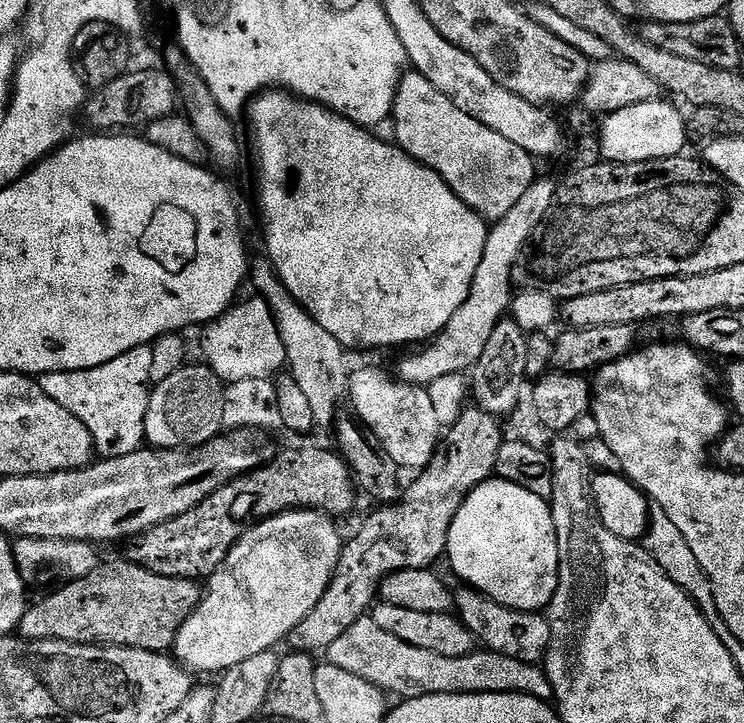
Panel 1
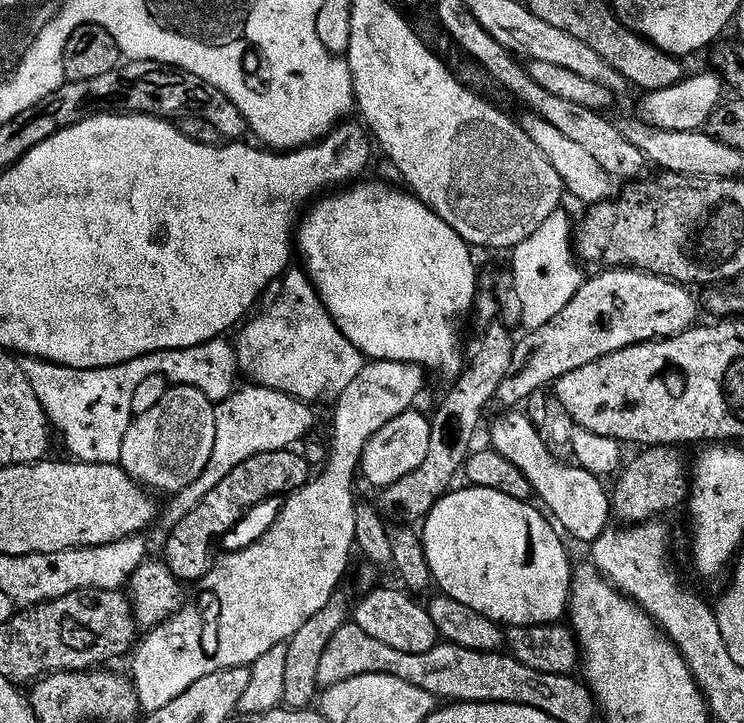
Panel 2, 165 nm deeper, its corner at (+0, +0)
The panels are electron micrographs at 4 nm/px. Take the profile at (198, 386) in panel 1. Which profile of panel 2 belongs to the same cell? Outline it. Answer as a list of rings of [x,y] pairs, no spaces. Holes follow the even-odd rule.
[[[180,382],[180,385],[169,387],[166,398],[162,398],[162,402],[158,402],[158,406],[154,406],[154,410],[149,410],[148,413],[135,417],[130,426],[130,430],[126,434],[126,442],[122,446],[122,458],[119,465],[126,470],[126,474],[130,474],[132,480],[137,480],[145,489],[155,490],[160,492],[172,492],[171,494],[179,494],[185,492],[191,484],[196,484],[198,478],[202,478],[202,474],[206,470],[206,466],[210,462],[210,458],[214,454],[214,434],[216,433],[216,404],[206,394],[202,394],[202,390],[198,390],[195,383]]]

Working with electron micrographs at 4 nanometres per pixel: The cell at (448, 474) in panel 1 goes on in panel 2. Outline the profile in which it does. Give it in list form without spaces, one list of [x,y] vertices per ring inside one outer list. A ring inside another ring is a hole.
[[[613,268],[601,271],[601,276],[585,279],[584,285],[574,294],[572,301],[554,318],[533,332],[525,331],[516,341],[514,362],[510,364],[510,374],[498,386],[496,400],[504,403],[505,409],[512,410],[523,405],[524,401],[540,389],[555,385],[570,370],[582,370],[590,362],[598,362],[623,348],[635,344],[646,344],[653,340],[663,340],[669,336],[681,336],[697,323],[696,315],[702,312],[701,305],[691,296],[685,285],[664,276],[642,272],[638,268]]]

